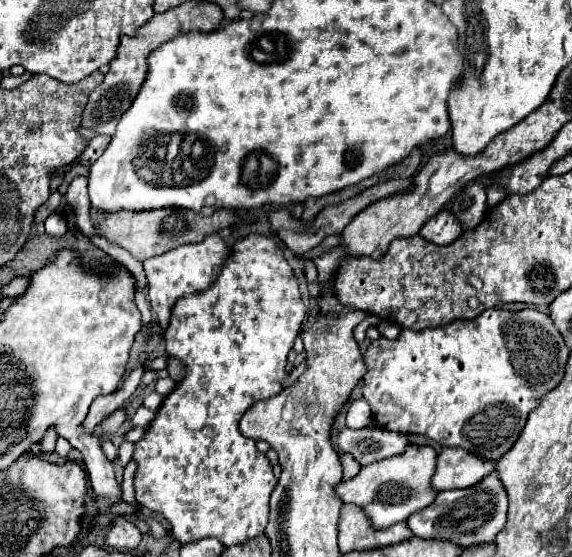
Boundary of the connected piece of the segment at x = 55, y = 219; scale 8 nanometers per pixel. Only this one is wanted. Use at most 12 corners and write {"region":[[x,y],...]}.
{"region":[[53,213],[45,221],[45,233],[59,237],[67,233],[63,213]]}

